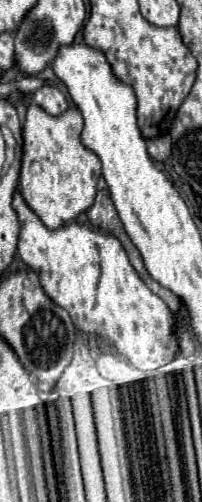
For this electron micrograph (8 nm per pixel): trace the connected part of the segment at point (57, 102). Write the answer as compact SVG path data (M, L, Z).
M44 85L34 93L34 101L36 105L40 105L46 113L50 115L60 115L68 109L68 101L64 97L64 93L52 85Z

